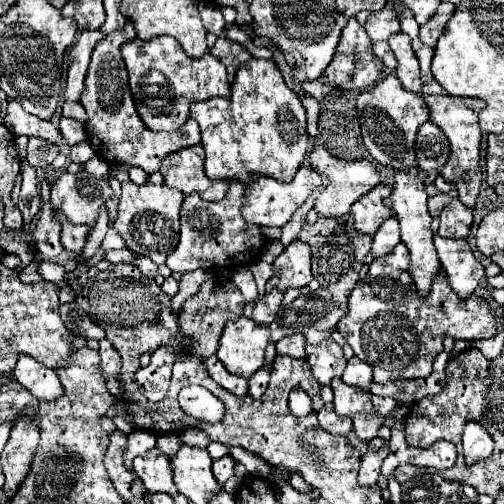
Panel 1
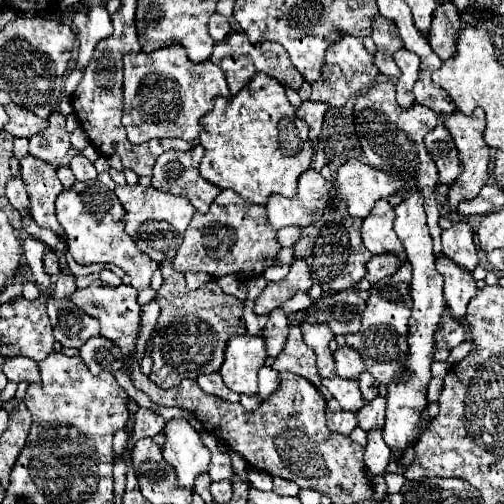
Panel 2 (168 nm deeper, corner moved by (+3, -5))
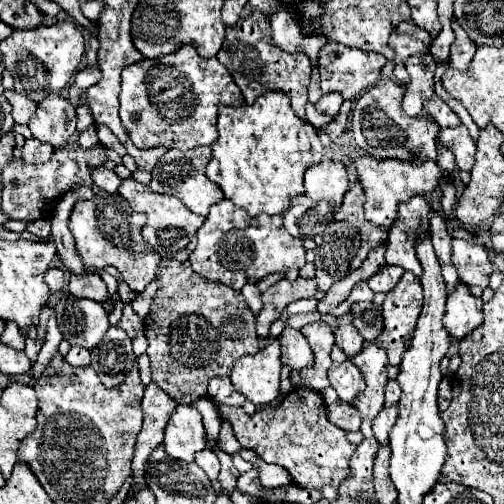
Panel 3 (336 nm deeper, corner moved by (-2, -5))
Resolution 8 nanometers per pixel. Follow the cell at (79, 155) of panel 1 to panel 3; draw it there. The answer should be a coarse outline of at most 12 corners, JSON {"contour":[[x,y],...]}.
{"contour":[[108,168],[94,170],[94,184],[110,194],[118,192],[122,178]]}

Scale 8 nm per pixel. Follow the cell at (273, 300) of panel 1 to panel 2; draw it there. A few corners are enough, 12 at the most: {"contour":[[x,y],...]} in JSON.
{"contour":[[281,308],[269,312],[261,336],[275,358],[285,346],[287,316]]}

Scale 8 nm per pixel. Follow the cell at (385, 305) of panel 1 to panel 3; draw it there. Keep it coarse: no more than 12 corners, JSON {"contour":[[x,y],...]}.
{"contour":[[412,272],[382,304],[384,346],[402,362],[422,310],[422,286]]}

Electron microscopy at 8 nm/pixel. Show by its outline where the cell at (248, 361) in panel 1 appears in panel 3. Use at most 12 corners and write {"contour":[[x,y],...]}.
{"contour":[[280,342],[234,362],[230,380],[256,406],[280,386]]}

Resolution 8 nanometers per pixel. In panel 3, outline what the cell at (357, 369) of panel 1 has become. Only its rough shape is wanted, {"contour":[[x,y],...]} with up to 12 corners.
{"contour":[[352,312],[338,316],[336,344],[348,358],[358,354],[364,338],[354,328]]}

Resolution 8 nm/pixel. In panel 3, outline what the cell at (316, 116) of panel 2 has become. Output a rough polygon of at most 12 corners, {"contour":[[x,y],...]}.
{"contour":[[338,92],[326,94],[316,102],[324,114],[336,116],[342,102]]}

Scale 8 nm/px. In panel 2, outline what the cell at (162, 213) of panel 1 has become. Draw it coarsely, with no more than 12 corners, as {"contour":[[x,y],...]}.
{"contour":[[117,186],[125,232],[171,262],[195,208],[153,186]]}

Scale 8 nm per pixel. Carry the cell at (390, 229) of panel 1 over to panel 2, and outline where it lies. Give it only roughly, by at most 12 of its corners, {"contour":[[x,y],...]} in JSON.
{"contour":[[391,252],[375,254],[367,262],[367,280],[377,280],[395,274],[401,266]]}

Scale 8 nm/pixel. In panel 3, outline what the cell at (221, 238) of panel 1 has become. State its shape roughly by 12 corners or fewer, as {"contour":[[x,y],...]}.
{"contour":[[224,198],[190,264],[240,290],[304,268],[282,216],[248,218]]}

